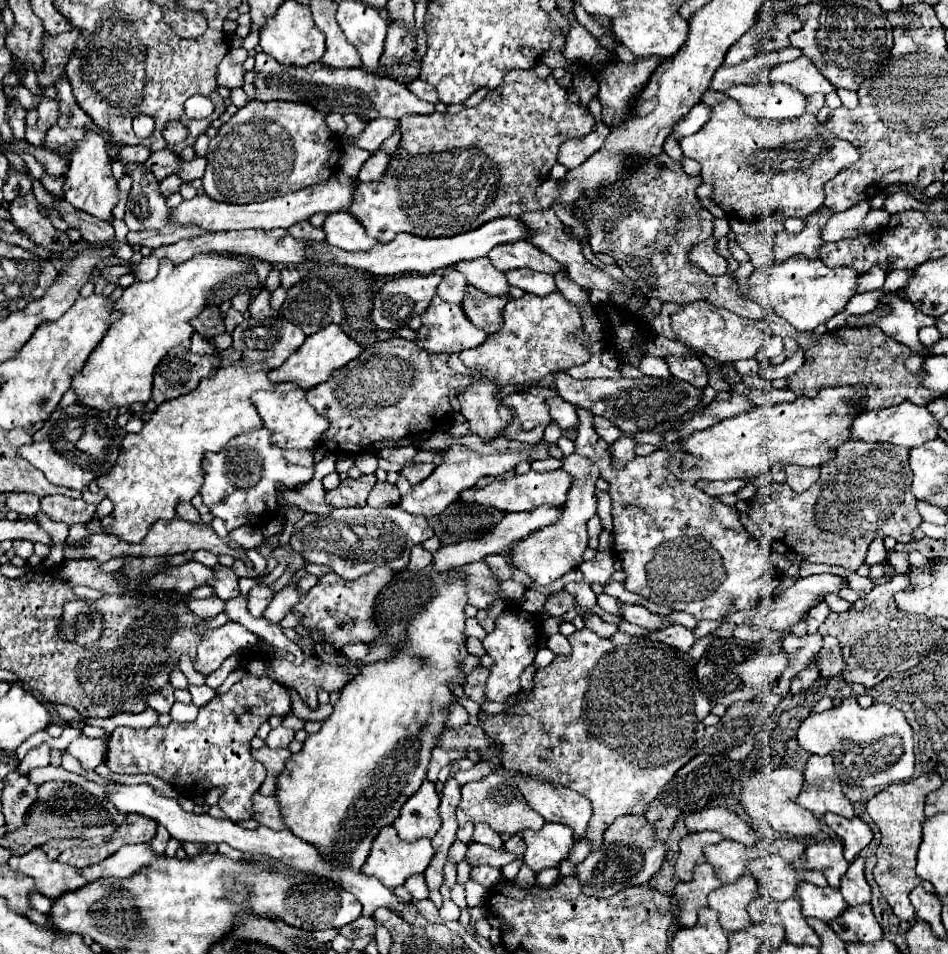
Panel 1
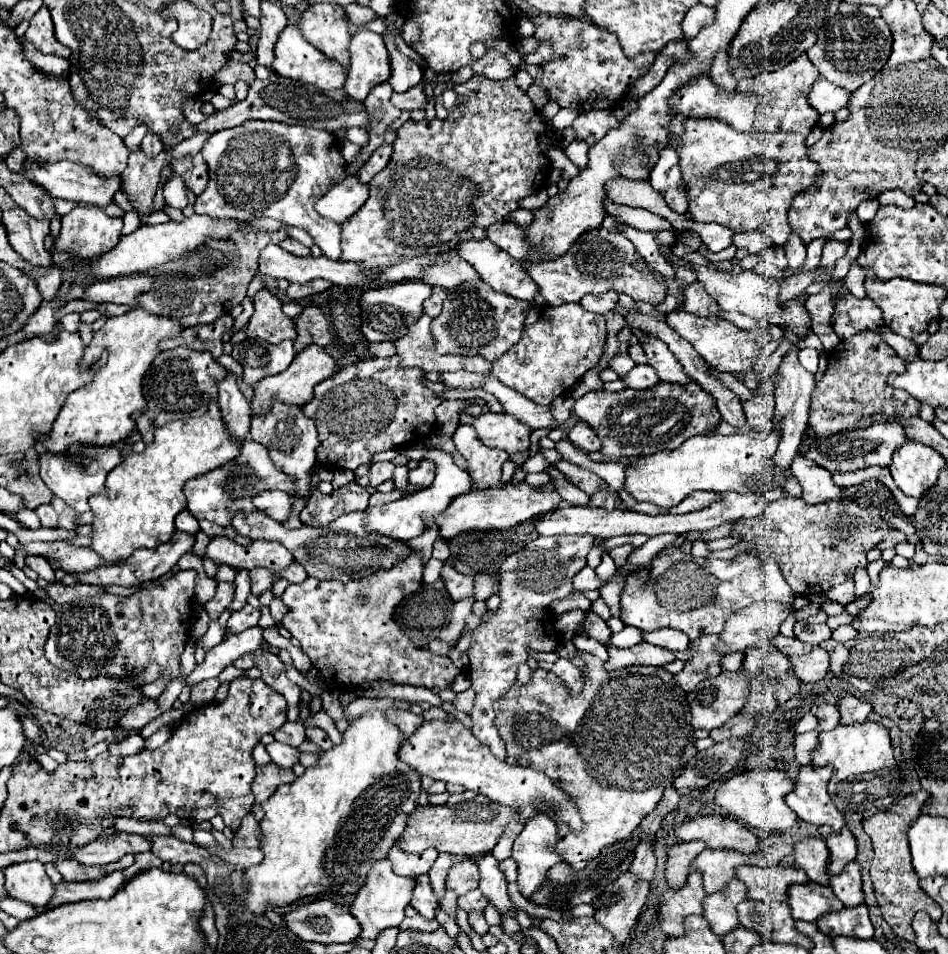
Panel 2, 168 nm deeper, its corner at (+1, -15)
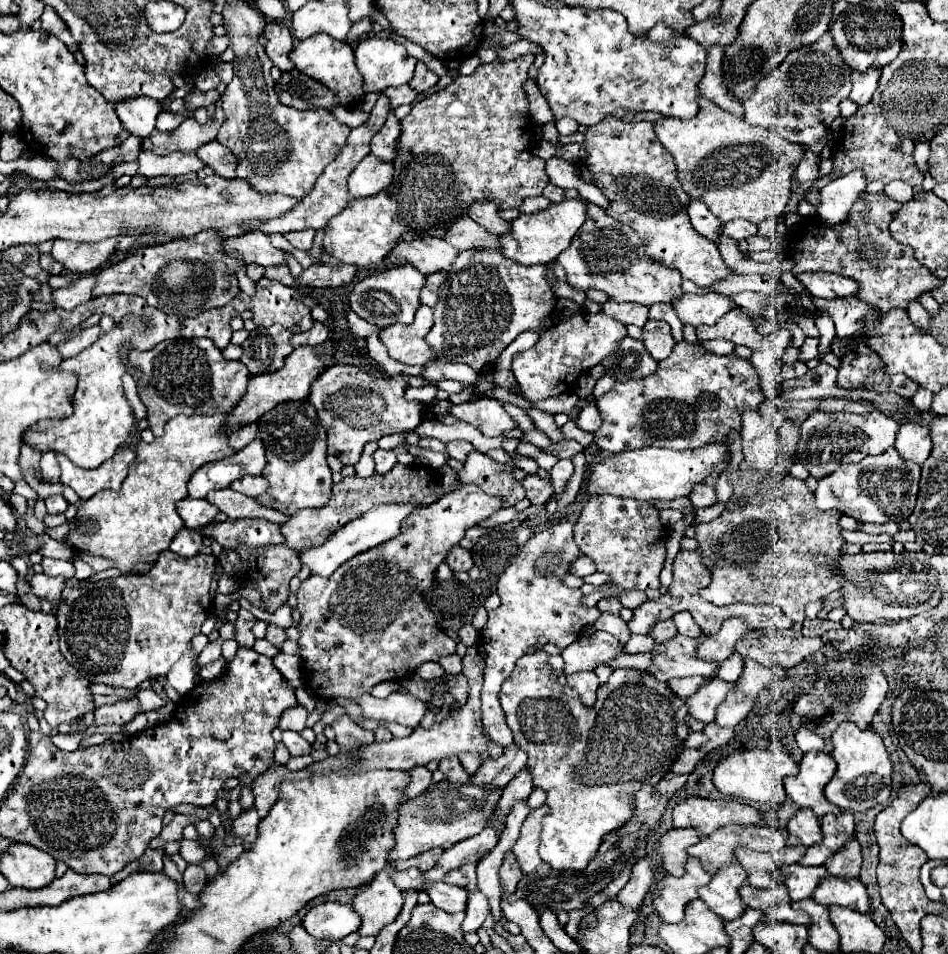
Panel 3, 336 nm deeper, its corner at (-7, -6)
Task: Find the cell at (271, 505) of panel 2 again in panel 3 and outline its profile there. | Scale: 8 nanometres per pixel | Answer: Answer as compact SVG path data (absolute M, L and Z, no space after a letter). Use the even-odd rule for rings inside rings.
M243 476L241 480L235 480L231 488L251 498L259 498L263 492L267 492L267 480L263 476Z

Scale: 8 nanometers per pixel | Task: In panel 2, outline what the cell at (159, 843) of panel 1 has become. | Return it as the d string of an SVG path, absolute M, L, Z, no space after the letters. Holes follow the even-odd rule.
M151 851L139 853L139 855L135 855L135 863L123 871L125 881L129 881L131 877L135 877L141 871L147 871L147 869L153 869L153 867L161 867L161 865L163 865L163 861L159 857L155 857Z

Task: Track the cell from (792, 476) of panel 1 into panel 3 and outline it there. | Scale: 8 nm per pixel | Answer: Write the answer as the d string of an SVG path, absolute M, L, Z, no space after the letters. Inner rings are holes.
M891 448L887 450L887 454L867 456L859 464L843 464L833 474L821 478L815 490L815 506L821 510L837 508L847 516L871 524L899 524L905 522L915 508L919 474L921 468L917 464L905 464L895 452L895 448Z

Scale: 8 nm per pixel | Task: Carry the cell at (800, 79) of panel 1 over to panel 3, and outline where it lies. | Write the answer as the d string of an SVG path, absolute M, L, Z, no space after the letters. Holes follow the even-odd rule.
M869 68L865 74L853 72L851 74L851 94L849 98L855 104L867 104L877 90L877 80L879 80L881 68Z

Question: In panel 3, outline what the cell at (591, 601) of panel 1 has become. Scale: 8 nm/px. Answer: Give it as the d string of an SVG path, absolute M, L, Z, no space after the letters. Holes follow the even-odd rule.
M601 612L601 616L597 618L597 622L593 624L597 630L603 630L603 632L609 632L613 634L619 642L627 642L629 640L629 628L627 628L627 622L623 622L619 616L613 616L613 614L607 614L607 612Z

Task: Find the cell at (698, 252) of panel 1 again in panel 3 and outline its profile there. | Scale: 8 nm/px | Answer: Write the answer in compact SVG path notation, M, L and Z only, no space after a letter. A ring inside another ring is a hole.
M717 292L707 294L681 294L673 308L683 324L715 324L723 314L735 308L735 300L731 296L723 296Z

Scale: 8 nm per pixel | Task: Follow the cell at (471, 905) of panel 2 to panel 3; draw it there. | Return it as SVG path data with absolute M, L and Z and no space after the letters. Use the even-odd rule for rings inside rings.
M467 890L467 918L463 920L463 932L475 932L489 914L489 902L481 890Z

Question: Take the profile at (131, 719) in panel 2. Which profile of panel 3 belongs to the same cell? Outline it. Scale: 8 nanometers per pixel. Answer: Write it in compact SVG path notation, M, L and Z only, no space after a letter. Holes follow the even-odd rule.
M137 698L107 704L95 710L95 724L127 724L141 712L141 702Z

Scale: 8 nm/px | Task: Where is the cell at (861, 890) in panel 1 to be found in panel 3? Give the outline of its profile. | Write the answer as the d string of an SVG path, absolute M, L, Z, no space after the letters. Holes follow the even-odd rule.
M857 840L847 842L847 846L843 850L839 850L837 854L833 854L827 862L825 868L829 870L829 874L833 876L841 876L841 878L859 878L861 872L861 846Z

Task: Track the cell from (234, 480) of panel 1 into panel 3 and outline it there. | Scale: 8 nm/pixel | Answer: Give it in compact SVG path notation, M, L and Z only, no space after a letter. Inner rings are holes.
M255 438L231 458L223 458L201 466L189 480L189 496L207 498L209 492L229 488L235 480L247 474L259 476L265 468L265 462L265 446L259 438Z

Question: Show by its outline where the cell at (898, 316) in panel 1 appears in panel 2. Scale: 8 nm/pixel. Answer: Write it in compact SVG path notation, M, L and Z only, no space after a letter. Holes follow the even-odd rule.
M849 291L835 295L835 313L833 313L833 329L839 339L849 339L859 331L877 331L883 325L879 315L879 307L871 303L871 299L857 299Z

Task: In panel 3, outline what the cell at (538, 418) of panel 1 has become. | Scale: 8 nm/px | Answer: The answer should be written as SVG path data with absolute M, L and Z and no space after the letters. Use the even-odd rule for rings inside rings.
M479 398L475 402L455 404L449 412L457 420L473 424L485 436L503 436L515 428L513 418L507 414L505 406L495 398Z

